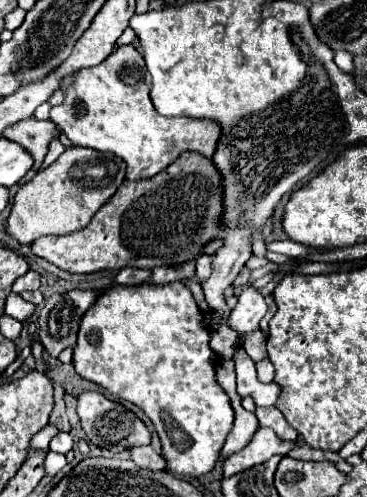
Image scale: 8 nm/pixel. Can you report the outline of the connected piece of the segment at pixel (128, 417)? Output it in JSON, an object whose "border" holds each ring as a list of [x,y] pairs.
{"border":[[[82,392],[78,396],[78,418],[80,418],[80,426],[84,428],[86,432],[86,438],[90,444],[96,444],[104,450],[110,450],[110,452],[122,452],[122,450],[128,450],[128,448],[134,448],[134,446],[146,446],[148,444],[148,428],[144,426],[144,422],[132,412],[128,410],[126,406],[114,402],[114,400],[108,400],[104,394],[100,392]]]}

